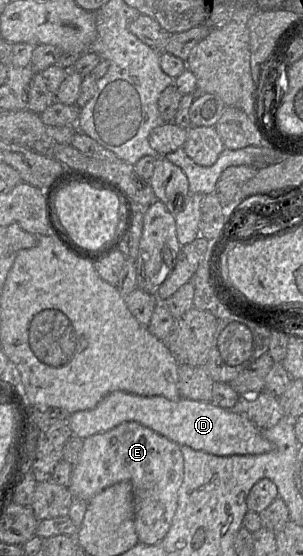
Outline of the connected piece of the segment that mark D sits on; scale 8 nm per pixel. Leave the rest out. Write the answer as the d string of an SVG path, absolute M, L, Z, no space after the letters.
M114 391L105 396L96 407L69 416L73 435L82 439L109 431L128 421L136 421L179 446L185 445L216 456L258 455L273 449L272 443L263 436L263 431L244 415L220 408L211 402L187 398L171 401L163 396L141 396Z

